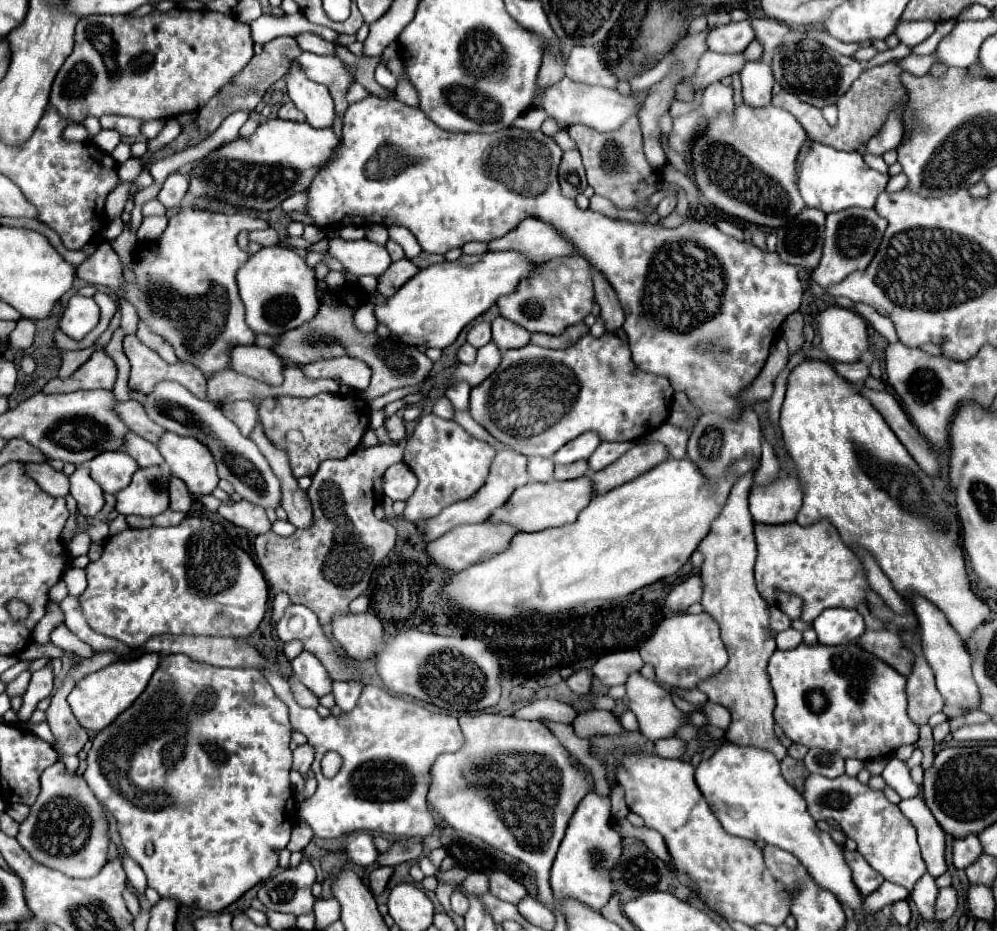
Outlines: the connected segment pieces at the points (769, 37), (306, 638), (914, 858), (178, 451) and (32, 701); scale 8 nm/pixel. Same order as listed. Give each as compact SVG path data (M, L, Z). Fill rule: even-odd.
M769 17L751 19L751 25L753 25L753 29L755 29L755 37L757 37L757 39L763 43L763 47L765 47L765 51L763 51L763 57L765 57L765 59L775 51L775 47L781 45L783 37L785 37L787 31L789 31L787 25L775 21L775 19L769 19Z
M291 605L287 607L285 615L277 623L277 635L281 641L291 641L291 639L301 639L305 649L321 659L325 669L329 671L333 681L359 681L361 675L357 669L347 665L333 645L327 641L317 615L307 609L305 605Z
M809 775L805 781L803 799L807 801L809 813L815 821L833 819L841 827L841 831L857 843L857 851L865 857L865 861L887 881L913 891L915 883L925 875L927 869L919 853L913 823L901 813L897 805L887 801L883 791L873 791L849 775L841 775L835 779Z
M167 431L163 433L157 447L165 457L171 473L187 485L193 497L207 495L217 487L219 477L215 459L203 443L195 441L193 437L181 437Z
M45 665L43 669L35 671L31 675L31 681L29 681L29 687L27 687L27 693L23 695L23 705L17 713L17 717L21 721L27 721L31 717L31 713L35 711L37 703L45 697L49 697L53 691L53 665Z

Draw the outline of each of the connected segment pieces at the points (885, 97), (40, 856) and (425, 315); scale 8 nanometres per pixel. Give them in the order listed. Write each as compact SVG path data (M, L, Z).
M889 61L885 65L879 65L879 67L873 67L873 69L865 69L861 73L861 77L853 83L853 93L845 93L839 99L839 123L837 123L837 127L829 127L827 125L827 121L821 115L821 109L805 105L803 101L799 101L791 93L781 91L781 93L773 95L773 105L781 107L781 109L787 109L789 113L793 113L797 117L797 121L805 127L807 135L813 141L823 143L823 145L831 145L831 147L841 149L841 151L855 151L857 145L869 141L881 129L881 125L885 123L889 111L899 101L907 101L905 87L899 81L901 71L903 69L897 67L893 61Z
M55 763L41 775L41 793L31 805L29 817L19 825L19 845L33 859L67 877L95 877L107 863L107 821L83 777L67 775L63 763Z
M515 251L461 255L453 263L445 261L421 269L417 277L411 277L393 297L385 299L381 305L375 305L375 319L405 345L445 349L457 339L459 331L467 323L485 313L497 297L515 291L517 283L533 271L535 263L529 263Z

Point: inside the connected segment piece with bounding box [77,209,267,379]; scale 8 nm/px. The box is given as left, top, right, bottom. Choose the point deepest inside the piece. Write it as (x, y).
(192, 266)

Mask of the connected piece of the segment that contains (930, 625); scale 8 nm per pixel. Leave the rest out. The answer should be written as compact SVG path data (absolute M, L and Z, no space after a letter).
M911 595L909 603L911 603L911 607L917 615L917 621L919 621L921 641L923 641L923 651L925 651L927 663L931 665L931 669L935 673L939 693L945 697L943 713L949 719L957 717L957 715L963 715L963 713L969 713L979 703L977 685L975 685L973 675L971 675L971 655L969 655L969 651L965 649L959 633L949 625L949 621L941 613L941 609L937 609L937 605L933 605L929 599L925 599L921 595Z

